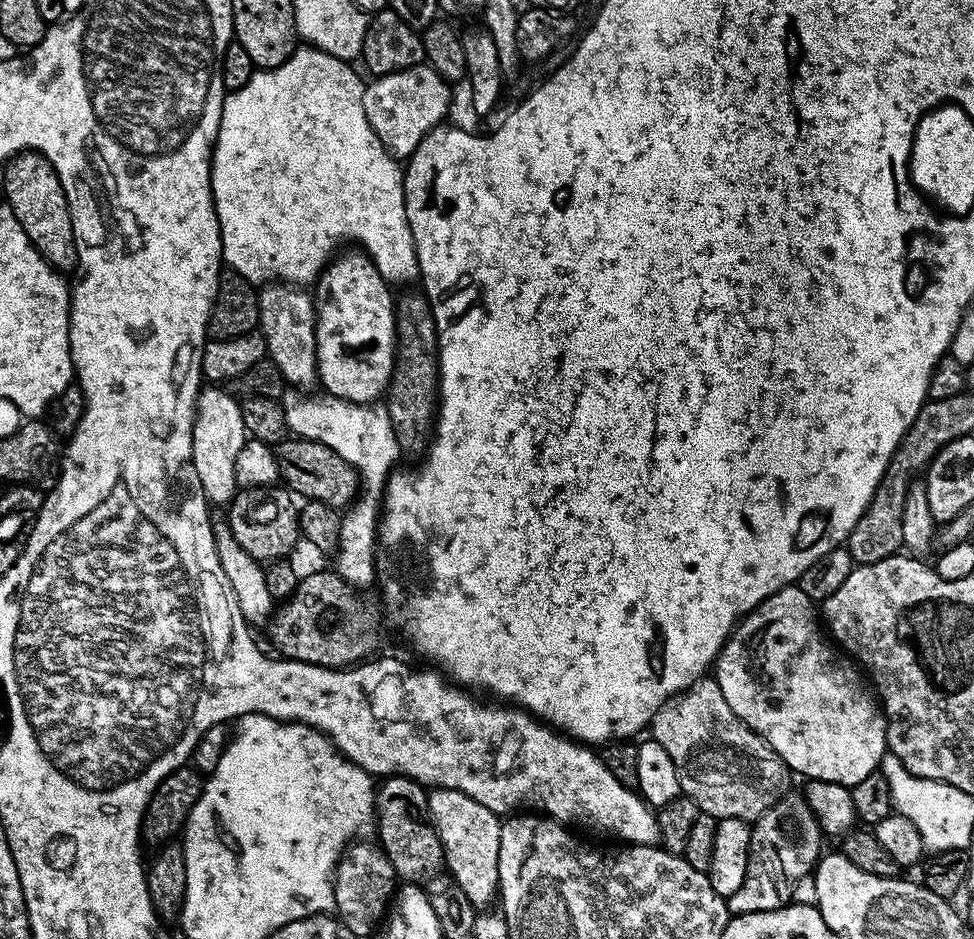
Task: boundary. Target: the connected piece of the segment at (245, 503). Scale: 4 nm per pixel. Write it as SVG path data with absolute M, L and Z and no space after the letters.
M287 487L241 488L232 497L232 503L227 505L226 523L234 534L234 542L238 542L238 546L242 546L250 558L273 562L291 557L296 543L301 543L297 511L297 501Z

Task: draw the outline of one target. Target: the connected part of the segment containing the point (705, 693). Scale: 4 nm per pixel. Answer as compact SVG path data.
M705 678L691 684L679 696L667 700L658 714L654 714L650 736L658 742L658 746L662 746L662 750L666 750L666 754L670 754L670 762L674 762L674 770L678 770L681 793L689 796L700 811L709 812L711 816L755 822L787 789L784 787L788 784L790 772L784 759L754 729L742 722L734 710L730 710L730 702L726 702L715 678Z

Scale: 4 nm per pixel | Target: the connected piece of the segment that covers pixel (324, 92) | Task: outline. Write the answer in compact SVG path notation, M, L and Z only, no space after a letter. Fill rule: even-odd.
M300 46L293 51L292 55L288 57L287 62L279 68L266 68L263 70L253 71L249 80L247 80L241 88L229 91L224 101L224 113L220 119L220 129L216 135L216 143L212 145L212 158L210 161L210 175L212 178L212 201L216 207L216 217L220 220L222 229L222 260L225 265L233 272L240 272L249 282L254 286L263 286L269 282L280 281L285 284L293 286L308 286L315 281L316 277L324 270L324 265L333 259L334 253L341 247L340 240L353 240L353 245L359 246L366 255L376 264L378 274L382 274L382 278L387 280L389 285L397 286L396 284L404 284L400 286L408 286L411 280L414 282L420 280L420 263L418 262L418 254L414 246L414 238L410 234L410 226L406 218L406 198L404 197L404 173L397 157L393 156L387 148L384 147L383 142L378 138L378 134L374 134L374 130L370 126L370 122L366 118L366 110L364 109L364 89L366 87L366 80L363 80L358 73L352 69L353 65L346 60L340 60L337 56L332 56L329 52L321 52L320 49L311 46Z

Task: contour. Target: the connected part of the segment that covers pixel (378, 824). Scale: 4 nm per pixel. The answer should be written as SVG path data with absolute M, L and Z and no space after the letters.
M390 776L379 781L376 789L376 819L374 821L374 832L380 835L378 841L379 847L382 849L389 862L394 866L397 877L401 881L409 884L423 885L424 880L428 880L431 876L436 876L441 871L445 871L444 851L442 850L442 842L438 838L438 834L434 830L431 822L424 817L428 814L428 792L425 785L419 784L416 780L411 780L409 776Z

